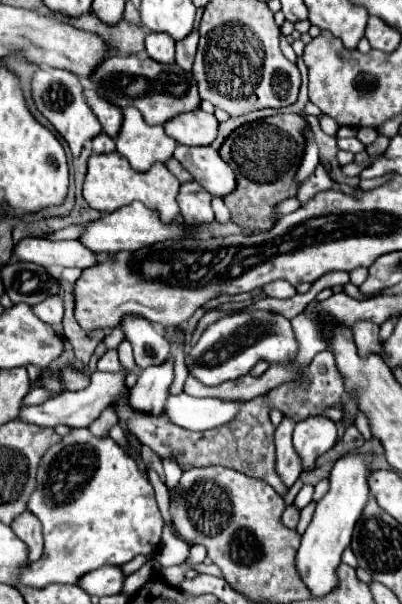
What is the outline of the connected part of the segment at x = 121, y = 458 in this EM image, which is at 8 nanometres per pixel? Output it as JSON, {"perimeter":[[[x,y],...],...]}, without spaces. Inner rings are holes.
{"perimeter":[[[72,429],[44,453],[36,473],[36,491],[28,501],[28,511],[40,519],[46,541],[44,555],[20,573],[24,585],[30,587],[46,587],[48,583],[78,585],[84,573],[98,567],[124,565],[136,555],[150,555],[158,549],[164,529],[164,519],[156,505],[148,473],[138,467],[128,449],[120,447],[112,437],[92,435],[90,429]]]}

